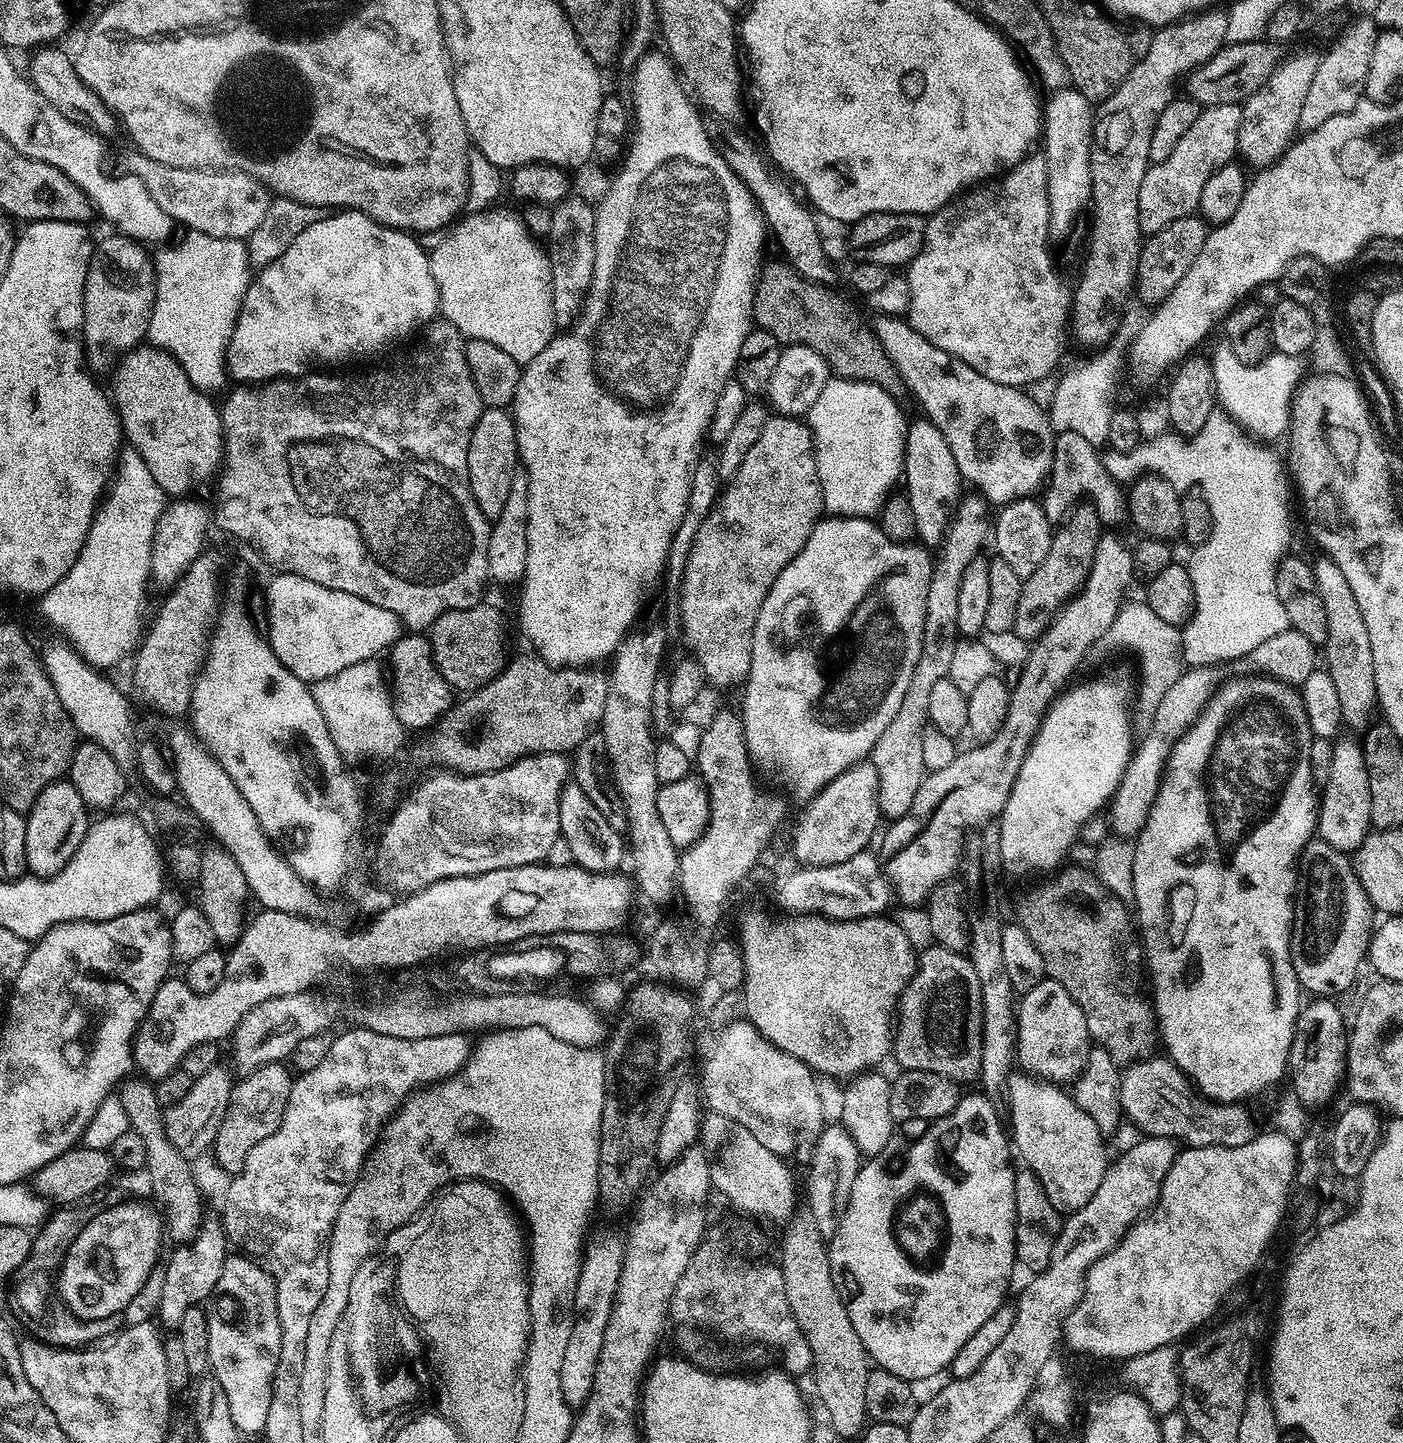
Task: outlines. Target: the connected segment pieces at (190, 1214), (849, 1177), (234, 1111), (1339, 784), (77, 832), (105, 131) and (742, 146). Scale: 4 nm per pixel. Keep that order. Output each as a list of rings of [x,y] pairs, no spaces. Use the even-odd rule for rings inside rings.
[[[125,1079],[118,1088],[120,1101],[126,1109],[128,1126],[142,1137],[142,1142],[146,1142],[146,1177],[152,1183],[152,1192],[157,1200],[155,1203],[162,1209],[167,1239],[173,1240],[173,1245],[187,1246],[199,1236],[206,1220],[200,1184],[196,1181],[195,1170],[192,1169],[195,1167],[193,1161],[184,1157],[166,1138],[164,1114],[156,1097],[155,1087],[147,1079],[132,1079]]]
[[[838,1122],[826,1127],[819,1136],[806,1178],[806,1206],[814,1216],[818,1232],[825,1240],[832,1239],[837,1232],[840,1216],[849,1200],[853,1189],[854,1178],[862,1167],[862,1157],[857,1150],[857,1144],[849,1136],[849,1132]]]
[[[280,1062],[264,1064],[249,1076],[237,1079],[233,1083],[230,1102],[226,1106],[226,1118],[222,1118],[222,1126],[218,1126],[214,1145],[216,1164],[222,1171],[228,1172],[229,1177],[238,1175],[242,1166],[246,1166],[246,1158],[250,1150],[258,1146],[258,1142],[270,1138],[270,1134],[278,1130],[294,1079],[293,1073],[284,1067]]]
[[[1340,738],[1333,743],[1334,758],[1330,771],[1322,780],[1322,791],[1318,796],[1316,830],[1319,839],[1325,840],[1334,850],[1355,854],[1368,837],[1370,822],[1370,778],[1364,761],[1364,750],[1359,743]]]
[[[67,779],[46,786],[34,802],[24,825],[26,826],[26,862],[28,872],[34,876],[51,878],[63,870],[66,862],[78,850],[82,838],[86,838],[90,823],[90,809],[82,802],[82,794]]]
[[[44,46],[31,53],[32,61],[28,64],[26,76],[32,87],[37,88],[42,98],[46,98],[46,102],[50,102],[50,106],[58,110],[58,114],[70,118],[75,124],[83,124],[89,132],[95,132],[101,138],[114,135],[116,128],[118,132],[116,113],[104,105],[102,98],[98,98],[94,90],[90,90],[81,82],[73,57],[67,56],[62,49],[56,47],[60,46]]]
[[[736,136],[730,137],[728,144],[729,148],[723,149],[726,162],[733,172],[742,178],[742,182],[759,204],[765,225],[770,229],[774,240],[776,236],[781,250],[784,251],[783,259],[795,268],[799,276],[817,282],[831,281],[828,279],[832,276],[832,268],[828,265],[827,258],[824,257],[824,244],[820,241],[819,230],[816,229],[817,217],[805,207],[799,195],[796,197],[778,177],[772,176],[773,169],[771,167],[768,169],[764,165],[763,158],[750,145],[739,140]],[[799,199],[802,205],[800,205]]]

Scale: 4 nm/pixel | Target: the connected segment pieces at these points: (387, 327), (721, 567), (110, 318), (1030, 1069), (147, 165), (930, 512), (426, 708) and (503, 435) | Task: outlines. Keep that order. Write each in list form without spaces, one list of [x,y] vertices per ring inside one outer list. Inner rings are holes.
[[[336,210],[326,218],[314,222],[307,227],[302,234],[298,234],[294,242],[290,243],[286,252],[278,257],[272,264],[261,267],[255,273],[254,279],[249,283],[244,301],[240,307],[240,316],[236,319],[236,328],[232,332],[232,337],[228,343],[228,354],[226,357],[226,372],[232,376],[236,382],[267,382],[277,378],[295,378],[303,376],[313,366],[316,366],[316,336],[328,336],[328,356],[320,356],[320,366],[334,366],[335,364],[348,364],[351,360],[360,360],[363,356],[372,356],[375,352],[383,350],[387,344],[392,344],[395,340],[400,340],[403,336],[408,336],[412,331],[423,329],[430,320],[437,319],[440,307],[440,295],[434,282],[434,276],[430,270],[430,256],[419,244],[415,235],[400,231],[399,228],[387,228],[384,224],[378,223],[364,212],[354,212],[351,210]],[[362,278],[362,302],[352,298],[354,296],[354,284],[356,280]]]
[[[779,414],[769,415],[768,421],[762,427],[762,434],[759,435],[758,442],[750,447],[749,452],[742,459],[742,464],[738,466],[737,472],[723,485],[715,507],[710,509],[709,514],[700,524],[693,545],[690,547],[689,557],[686,558],[684,579],[680,583],[678,593],[678,603],[681,610],[680,632],[682,637],[684,636],[685,642],[688,643],[689,650],[692,651],[689,652],[691,659],[700,664],[705,681],[709,685],[712,683],[717,684],[720,688],[732,688],[735,684],[740,686],[747,681],[750,674],[750,662],[752,661],[752,635],[758,618],[758,610],[762,610],[762,602],[766,598],[772,583],[777,580],[778,574],[801,552],[802,546],[806,544],[806,539],[812,533],[813,526],[819,523],[824,515],[824,499],[822,498],[822,486],[816,469],[816,454],[812,446],[811,430],[803,419]]]
[[[111,235],[95,241],[84,283],[82,339],[87,345],[87,367],[96,374],[107,373],[114,357],[139,345],[147,337],[156,301],[156,265],[149,249],[129,236]]]
[[[1045,978],[1019,997],[1015,1063],[1019,1067],[1021,1064],[1027,1075],[1057,1086],[1071,1085],[1088,1064],[1088,1052],[1093,1046],[1078,1002],[1058,982]]]
[[[139,154],[129,158],[126,172],[143,182],[150,198],[154,198],[177,225],[185,224],[185,229],[214,238],[247,241],[266,217],[270,203],[270,193],[264,184],[244,172],[175,168]]]
[[[919,418],[907,425],[904,434],[904,470],[902,488],[914,510],[914,522],[919,543],[924,546],[936,546],[943,541],[948,525],[962,499],[960,484],[962,477],[958,462],[954,462],[954,453],[946,446],[942,430],[934,426],[931,420]],[[933,544],[933,545],[932,545]]]
[[[404,634],[400,641],[390,649],[392,672],[390,668],[390,691],[392,705],[405,729],[424,728],[428,730],[452,707],[454,690],[442,678],[438,666],[432,657],[432,645],[424,634]]]
[[[485,408],[470,438],[468,451],[468,473],[470,490],[478,510],[489,522],[496,520],[506,506],[506,497],[510,495],[510,486],[518,475],[518,453],[516,451],[516,423],[503,408]]]

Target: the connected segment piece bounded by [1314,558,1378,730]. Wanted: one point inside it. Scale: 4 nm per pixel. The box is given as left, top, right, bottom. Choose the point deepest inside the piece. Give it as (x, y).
(1346, 648)

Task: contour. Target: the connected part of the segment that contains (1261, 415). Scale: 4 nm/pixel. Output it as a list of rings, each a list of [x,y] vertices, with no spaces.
[[[1221,346],[1211,357],[1211,362],[1217,399],[1241,427],[1268,442],[1287,433],[1291,425],[1291,401],[1305,375],[1301,357],[1274,350],[1259,363],[1248,364],[1240,362],[1231,348]]]

